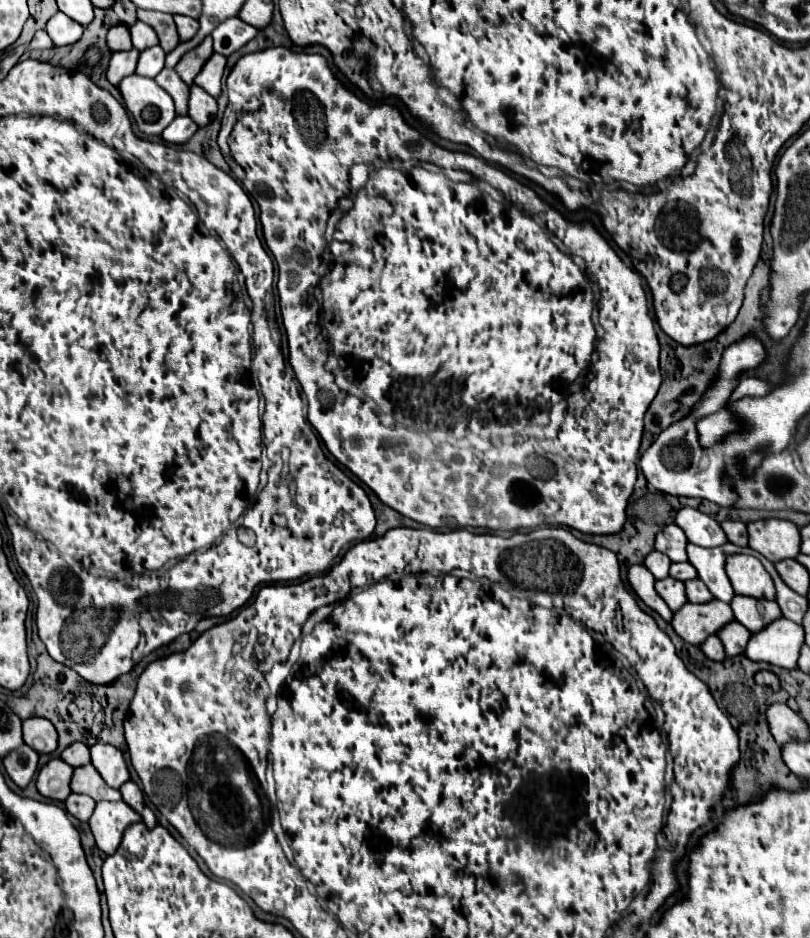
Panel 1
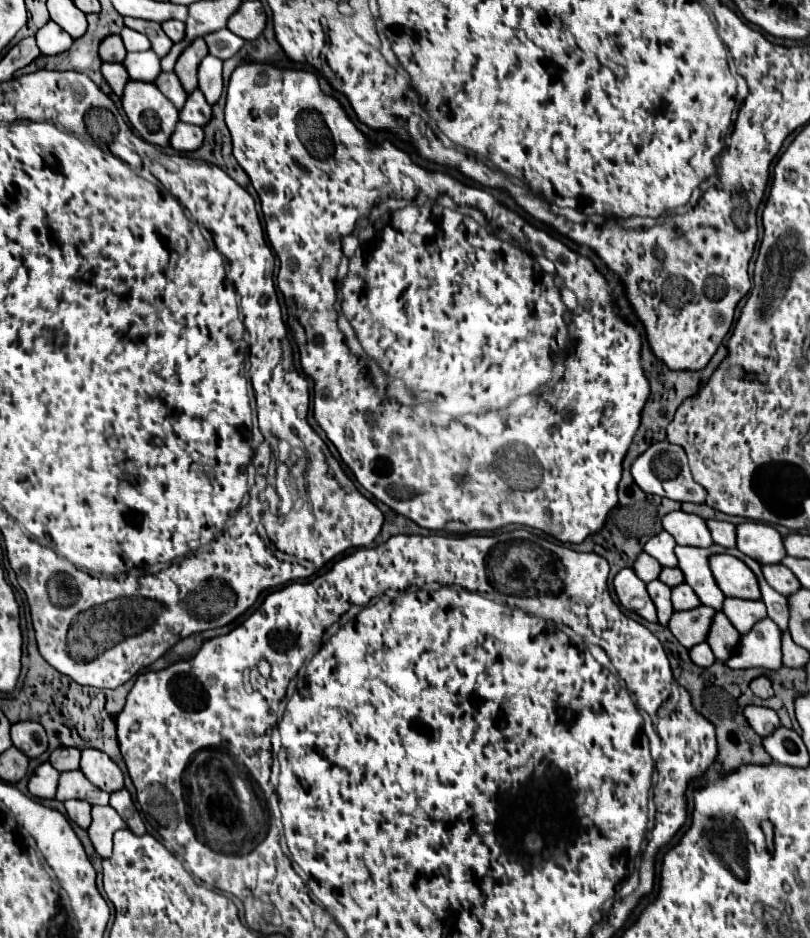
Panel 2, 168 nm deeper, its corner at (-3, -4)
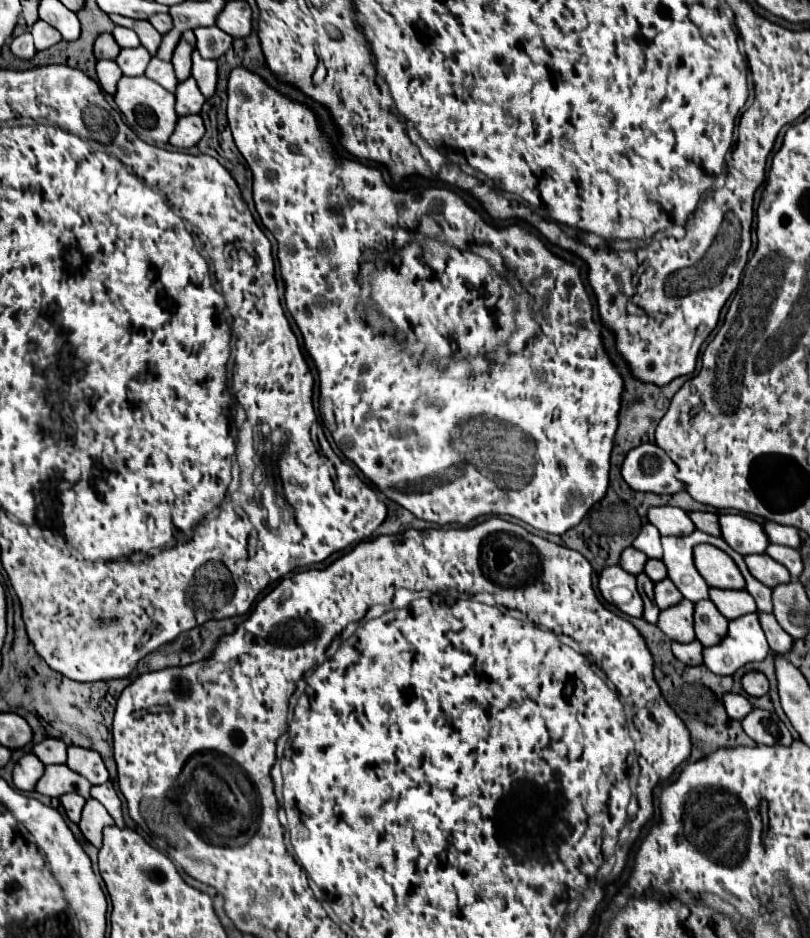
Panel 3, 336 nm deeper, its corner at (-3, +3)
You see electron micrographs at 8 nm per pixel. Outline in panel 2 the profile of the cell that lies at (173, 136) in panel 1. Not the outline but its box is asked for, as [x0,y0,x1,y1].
[170,123,204,151]

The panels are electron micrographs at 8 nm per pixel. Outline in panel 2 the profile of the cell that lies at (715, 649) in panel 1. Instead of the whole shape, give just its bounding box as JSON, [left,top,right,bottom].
[690,643,716,667]

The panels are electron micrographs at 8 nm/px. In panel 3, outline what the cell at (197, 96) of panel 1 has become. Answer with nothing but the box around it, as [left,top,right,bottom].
[176,78,206,116]

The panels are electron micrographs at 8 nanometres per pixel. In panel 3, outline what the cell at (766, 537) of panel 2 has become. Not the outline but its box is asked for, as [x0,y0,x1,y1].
[720,514,770,556]

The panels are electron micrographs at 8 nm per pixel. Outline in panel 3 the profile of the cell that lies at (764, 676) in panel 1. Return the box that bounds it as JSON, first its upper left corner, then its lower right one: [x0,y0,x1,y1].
[742,672,768,696]

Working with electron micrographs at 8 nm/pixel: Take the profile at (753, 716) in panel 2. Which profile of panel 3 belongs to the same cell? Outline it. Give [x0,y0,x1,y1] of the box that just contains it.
[724,692,754,720]

